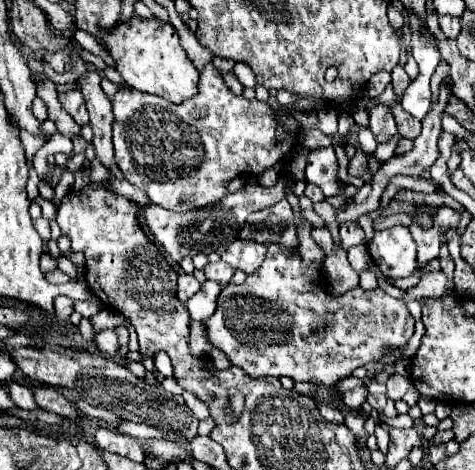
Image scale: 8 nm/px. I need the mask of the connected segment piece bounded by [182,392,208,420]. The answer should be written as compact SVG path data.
M184 392L182 396L184 396L188 408L190 408L200 420L206 420L206 418L208 418L208 406L206 406L198 396L194 396L194 394L190 394L190 392Z

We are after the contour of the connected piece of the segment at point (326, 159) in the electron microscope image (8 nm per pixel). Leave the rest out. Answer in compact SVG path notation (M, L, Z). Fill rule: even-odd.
M332 146L310 150L306 180L310 184L316 184L324 196L336 196L340 192L342 186L338 182L338 158Z

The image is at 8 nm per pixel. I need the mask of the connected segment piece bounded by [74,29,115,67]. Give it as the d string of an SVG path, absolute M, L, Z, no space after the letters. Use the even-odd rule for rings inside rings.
M76 29L74 37L85 50L94 55L102 57L102 59L108 66L115 67L115 62L113 58L110 56L110 54L108 54L107 51L102 49L102 47L91 34Z

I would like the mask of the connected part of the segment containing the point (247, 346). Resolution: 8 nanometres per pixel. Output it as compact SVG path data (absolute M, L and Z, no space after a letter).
M270 244L266 260L246 278L244 284L222 286L216 312L204 322L208 344L222 350L234 366L256 378L290 376L300 382L314 380L334 384L350 376L354 368L380 360L388 348L398 348L408 342L414 332L414 318L404 300L396 300L380 288L362 290L358 286L338 298L330 298L320 282L320 276L322 272L318 266L304 266L300 256L288 256L278 244Z

